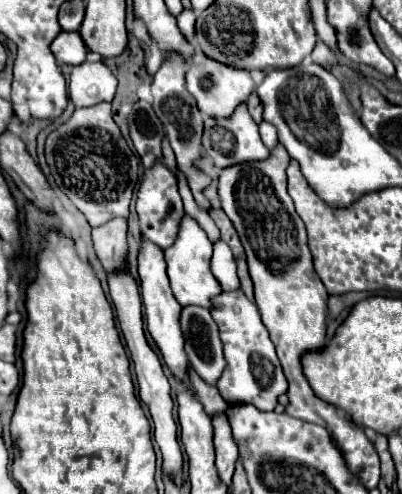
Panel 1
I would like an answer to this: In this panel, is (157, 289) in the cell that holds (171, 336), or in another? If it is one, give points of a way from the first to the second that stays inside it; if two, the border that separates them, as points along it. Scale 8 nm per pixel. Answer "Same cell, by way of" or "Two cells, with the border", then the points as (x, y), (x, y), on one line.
Same cell, by way of (166, 323)

